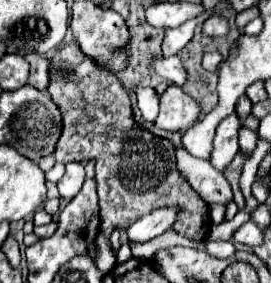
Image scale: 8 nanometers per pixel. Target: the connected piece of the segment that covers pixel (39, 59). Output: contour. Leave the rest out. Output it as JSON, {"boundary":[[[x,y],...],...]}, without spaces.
{"boundary":[[[26,54],[24,58],[30,64],[30,80],[28,80],[28,84],[32,84],[38,90],[46,90],[48,84],[50,84],[50,74],[48,74],[50,62],[48,62],[48,58],[40,56],[40,54]]]}

